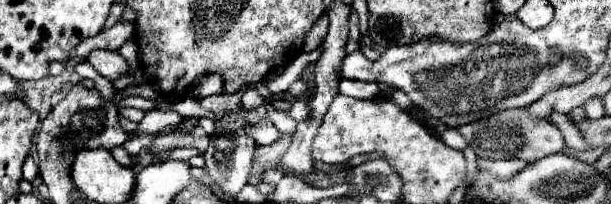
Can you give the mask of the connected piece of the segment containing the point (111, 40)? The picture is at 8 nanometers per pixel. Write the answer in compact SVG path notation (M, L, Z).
M118 23L114 25L112 29L108 31L102 31L98 33L96 37L90 37L86 41L82 41L76 49L74 49L74 59L82 59L86 57L92 49L120 49L122 43L128 39L128 37L134 37L134 23Z

